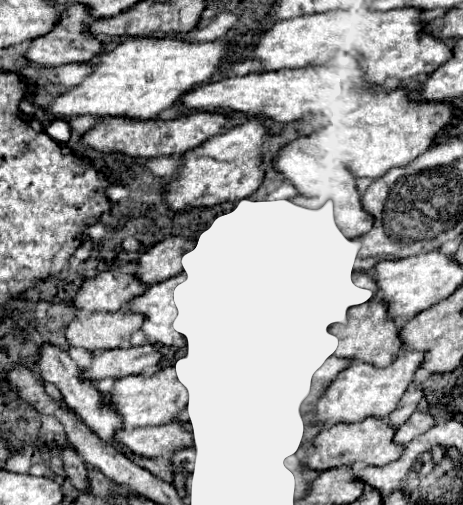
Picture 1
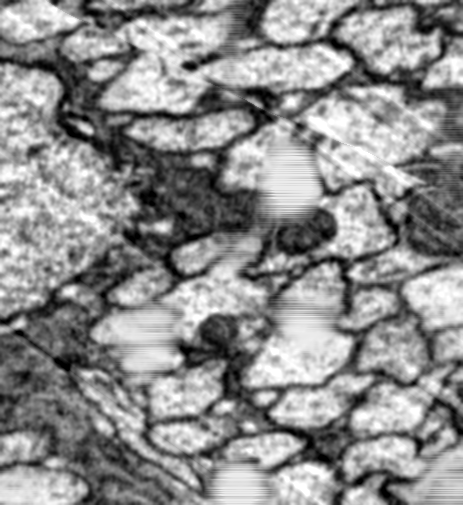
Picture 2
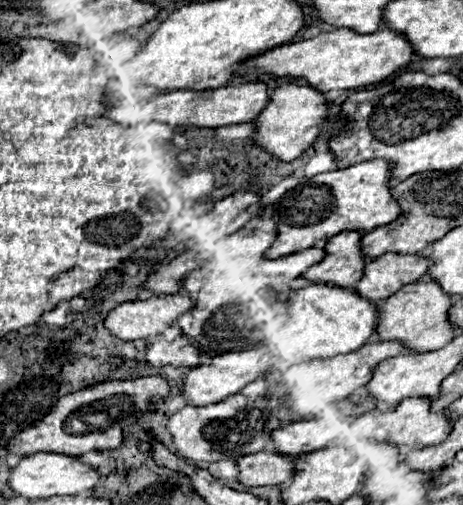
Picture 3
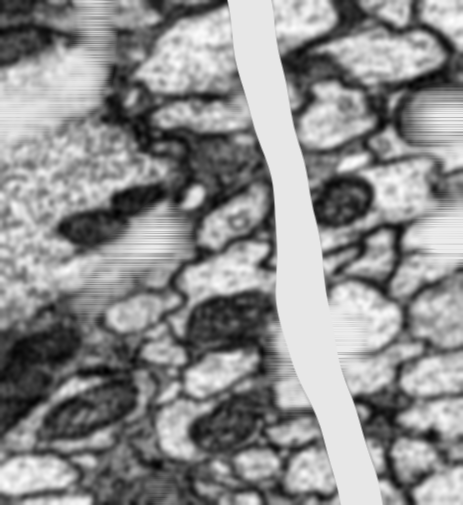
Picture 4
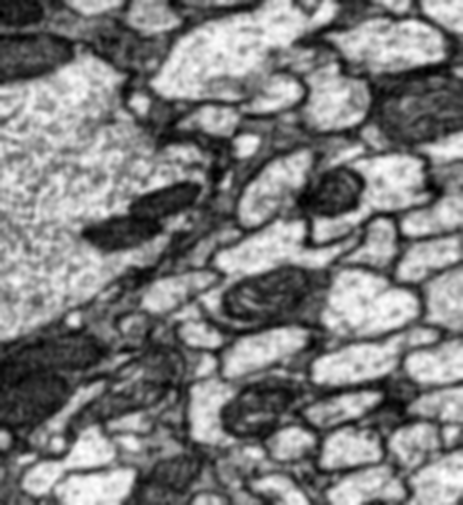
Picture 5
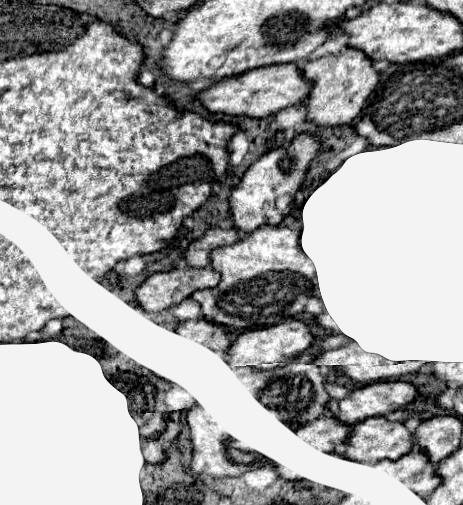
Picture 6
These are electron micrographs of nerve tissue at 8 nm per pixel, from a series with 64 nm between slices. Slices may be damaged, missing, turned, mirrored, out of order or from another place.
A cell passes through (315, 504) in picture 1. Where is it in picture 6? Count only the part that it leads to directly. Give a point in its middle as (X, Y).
(441, 436)

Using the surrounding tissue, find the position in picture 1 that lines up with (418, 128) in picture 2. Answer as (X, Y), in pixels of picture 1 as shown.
(436, 128)

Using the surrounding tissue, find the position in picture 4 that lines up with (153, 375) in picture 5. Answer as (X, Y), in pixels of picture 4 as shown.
(130, 393)

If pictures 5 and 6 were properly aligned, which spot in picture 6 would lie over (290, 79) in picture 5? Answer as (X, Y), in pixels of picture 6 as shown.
(281, 77)

